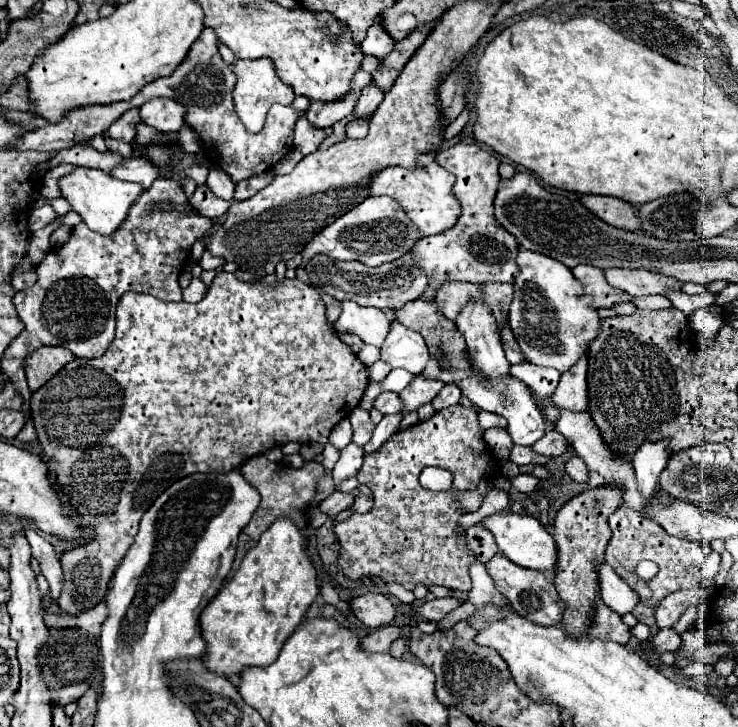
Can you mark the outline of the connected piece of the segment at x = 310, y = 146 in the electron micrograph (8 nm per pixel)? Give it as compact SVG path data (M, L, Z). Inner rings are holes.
M300 117L300 121L296 123L296 137L294 137L294 147L302 153L302 155L310 155L314 151L318 151L320 143L326 139L326 133L322 129L312 127L306 117Z

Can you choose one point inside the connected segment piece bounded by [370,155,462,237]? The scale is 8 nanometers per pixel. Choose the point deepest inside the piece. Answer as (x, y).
(426, 195)

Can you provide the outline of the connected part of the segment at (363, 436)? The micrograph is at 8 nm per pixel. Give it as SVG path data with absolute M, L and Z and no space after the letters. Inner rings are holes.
M354 409L352 415L350 415L350 423L352 423L352 429L354 429L352 441L356 445L366 445L372 437L372 431L374 431L374 423L370 421L370 415L362 409Z

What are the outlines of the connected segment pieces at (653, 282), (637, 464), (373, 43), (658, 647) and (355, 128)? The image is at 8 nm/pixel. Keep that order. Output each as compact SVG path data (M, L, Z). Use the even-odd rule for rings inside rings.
M606 269L606 281L630 295L666 295L668 291L680 291L682 283L672 277L660 277L658 273Z
M646 441L634 453L634 469L640 493L648 499L658 489L658 477L670 459L668 441Z
M376 17L374 25L368 29L368 35L366 35L366 39L360 45L362 45L362 51L366 55L374 55L378 59L384 59L394 49L396 41L382 27L382 17Z
M662 629L654 639L652 639L652 649L656 653L664 651L680 651L682 649L682 637L674 629Z
M364 119L350 121L346 125L346 137L348 139L362 139L362 137L366 137L366 131L368 131L368 121L364 121Z

